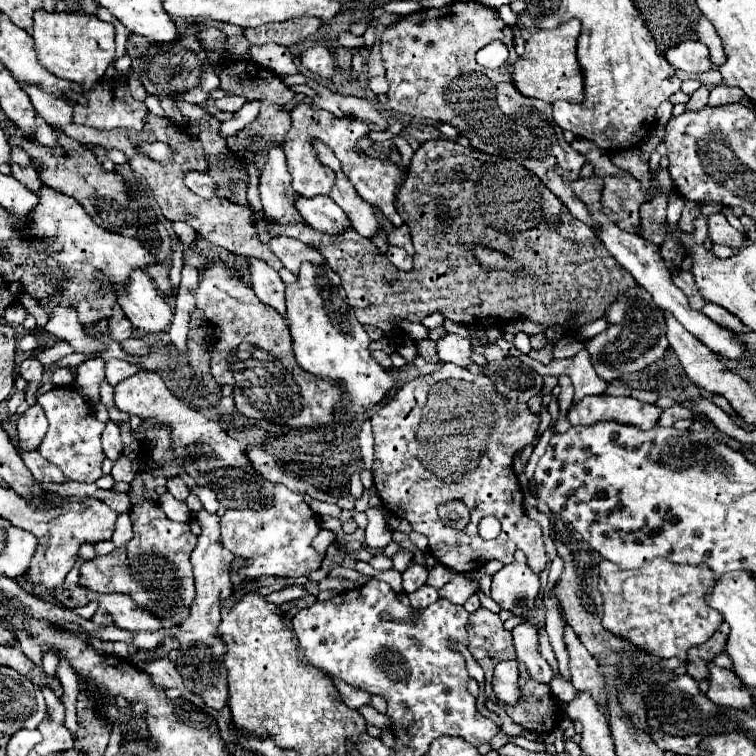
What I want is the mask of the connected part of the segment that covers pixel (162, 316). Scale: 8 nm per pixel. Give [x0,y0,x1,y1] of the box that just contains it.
[118,269,172,333]

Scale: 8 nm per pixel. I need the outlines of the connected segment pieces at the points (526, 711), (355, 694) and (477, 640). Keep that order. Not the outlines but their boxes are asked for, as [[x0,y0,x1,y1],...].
[[504,667,556,733],[334,679,370,709],[466,607,516,699]]

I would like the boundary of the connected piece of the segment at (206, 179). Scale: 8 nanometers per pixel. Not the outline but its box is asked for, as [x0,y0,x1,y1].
[184,171,216,199]

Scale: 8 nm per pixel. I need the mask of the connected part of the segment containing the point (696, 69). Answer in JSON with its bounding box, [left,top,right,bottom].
[664,41,712,73]

